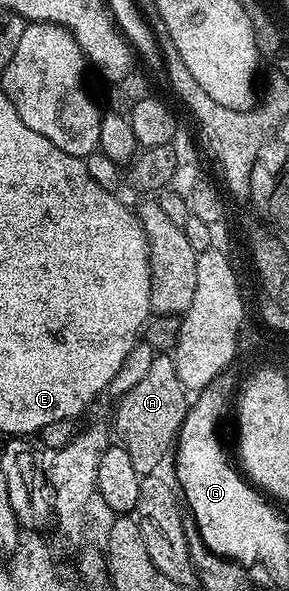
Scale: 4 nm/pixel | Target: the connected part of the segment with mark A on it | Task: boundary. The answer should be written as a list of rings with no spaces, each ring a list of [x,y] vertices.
[[[160,352],[153,357],[150,369],[146,371],[144,377],[137,386],[130,388],[130,392],[126,392],[121,396],[116,405],[116,426],[114,422],[114,434],[118,437],[119,445],[126,448],[126,452],[130,452],[130,460],[134,463],[134,468],[141,474],[155,474],[161,468],[164,457],[173,453],[176,440],[180,437],[180,426],[184,422],[184,413],[188,411],[190,405],[189,395],[184,389],[182,380],[178,380],[178,372],[176,371],[175,361],[167,353]]]

